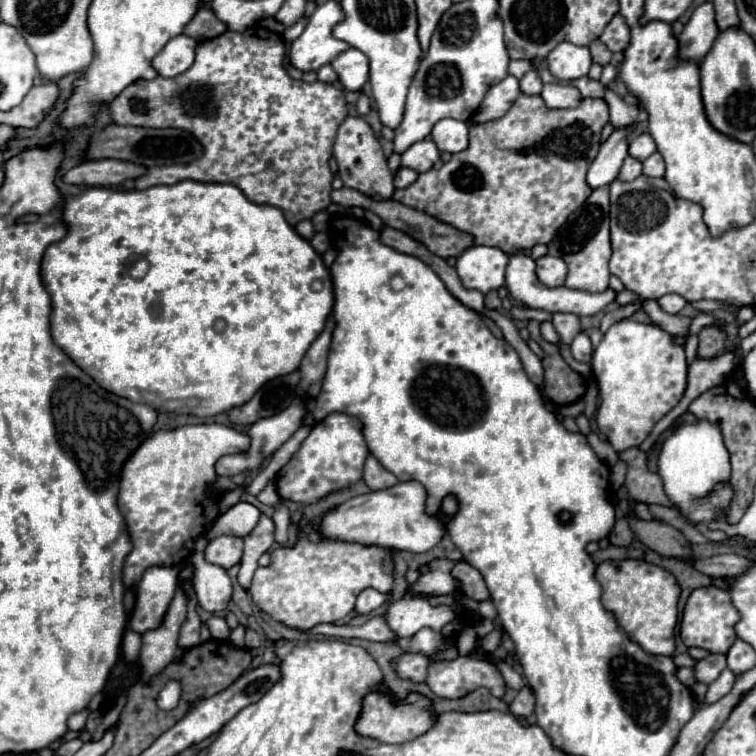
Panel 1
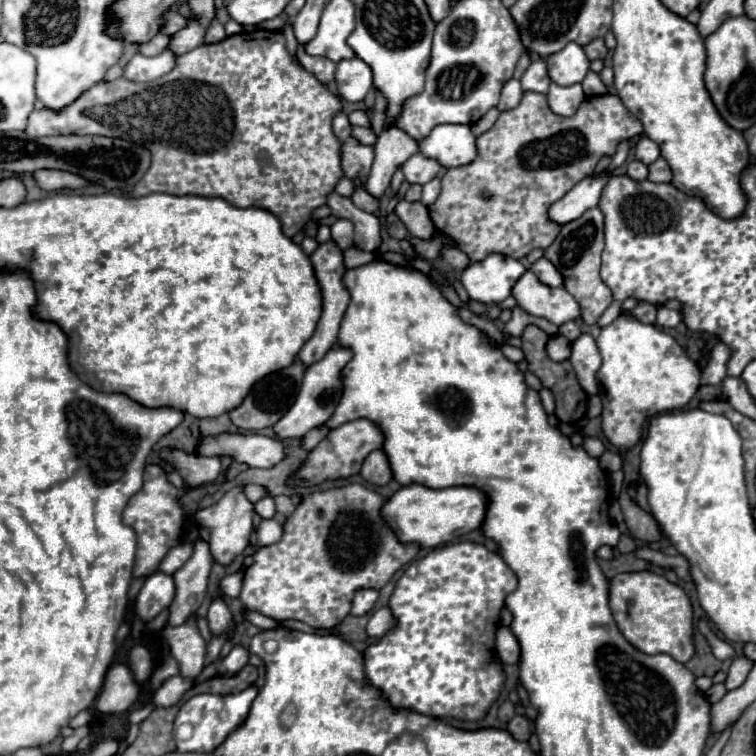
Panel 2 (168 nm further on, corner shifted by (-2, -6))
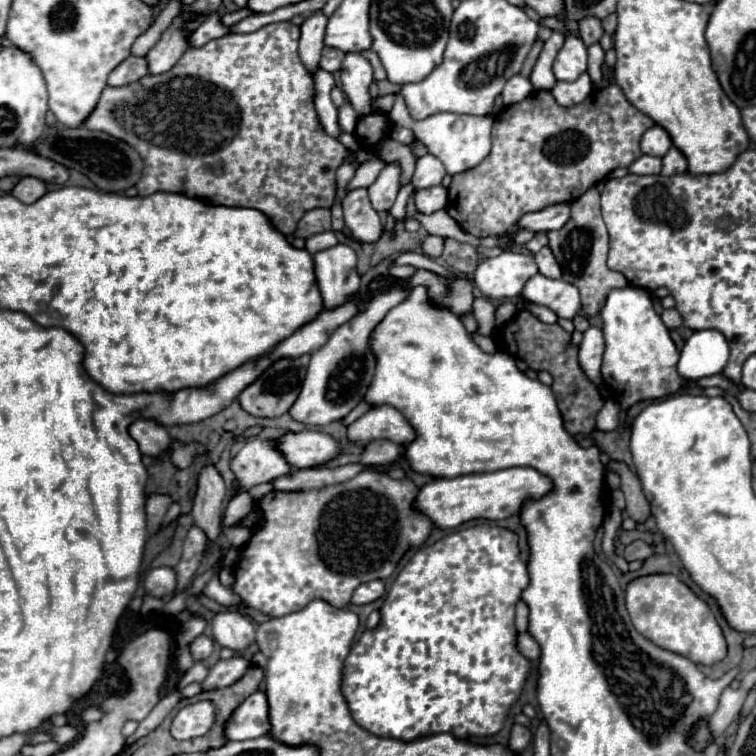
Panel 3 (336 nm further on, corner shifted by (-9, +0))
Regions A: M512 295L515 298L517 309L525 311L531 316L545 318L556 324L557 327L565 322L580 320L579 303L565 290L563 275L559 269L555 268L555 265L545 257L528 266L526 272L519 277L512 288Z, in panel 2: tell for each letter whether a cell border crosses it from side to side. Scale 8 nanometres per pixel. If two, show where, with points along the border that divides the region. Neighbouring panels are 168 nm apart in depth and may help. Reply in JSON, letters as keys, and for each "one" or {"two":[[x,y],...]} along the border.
{"A":{"two":[[528,266],[542,283],[554,289],[559,286],[563,287]]}}

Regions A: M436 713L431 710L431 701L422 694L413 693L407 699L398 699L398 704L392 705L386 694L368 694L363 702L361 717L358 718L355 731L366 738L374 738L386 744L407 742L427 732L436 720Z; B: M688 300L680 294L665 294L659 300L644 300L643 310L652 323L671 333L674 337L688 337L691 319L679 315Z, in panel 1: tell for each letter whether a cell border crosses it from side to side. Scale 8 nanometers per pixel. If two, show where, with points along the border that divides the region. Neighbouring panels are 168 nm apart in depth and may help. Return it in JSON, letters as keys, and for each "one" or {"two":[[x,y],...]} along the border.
{"A":"one","B":{"two":[[656,300],[656,303],[664,311],[678,315]]}}

